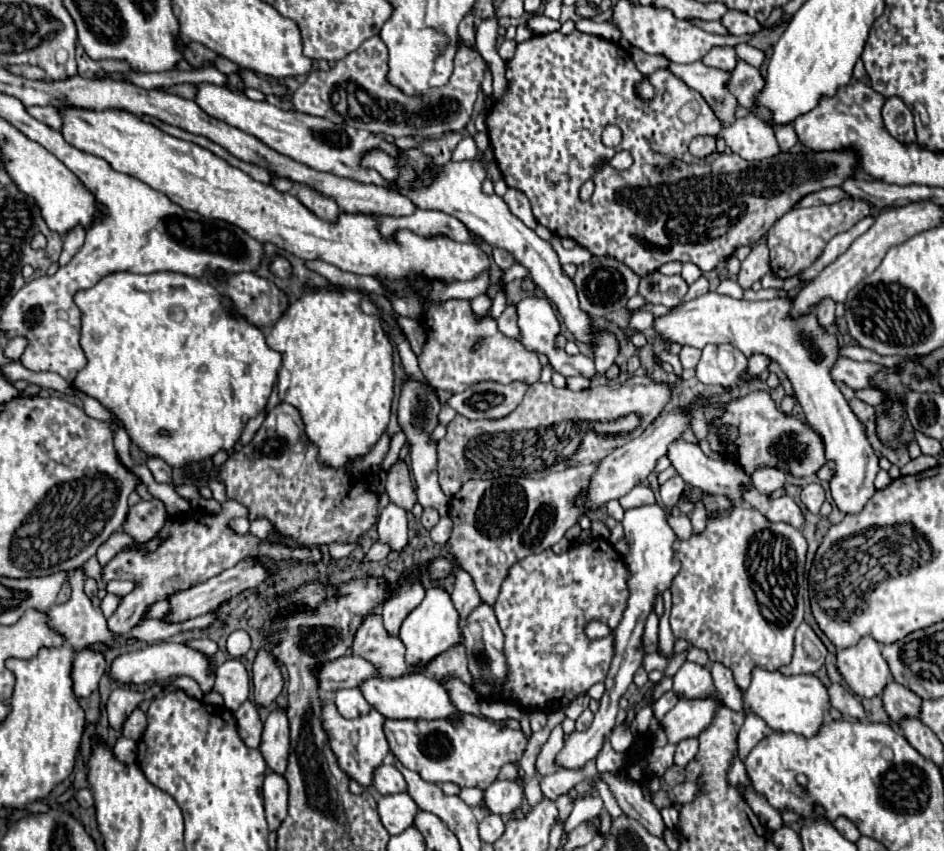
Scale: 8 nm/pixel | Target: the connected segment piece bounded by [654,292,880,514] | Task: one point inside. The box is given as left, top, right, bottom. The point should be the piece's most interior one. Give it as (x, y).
(806, 352)

